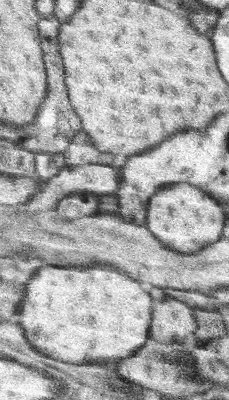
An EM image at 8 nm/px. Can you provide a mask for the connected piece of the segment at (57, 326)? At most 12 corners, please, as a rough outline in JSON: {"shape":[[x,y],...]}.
{"shape":[[41,268],[16,321],[40,352],[117,363],[150,340],[149,286]]}

